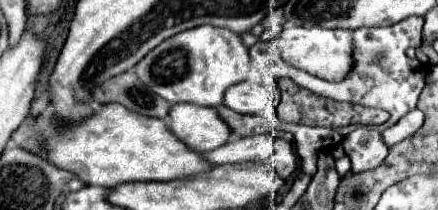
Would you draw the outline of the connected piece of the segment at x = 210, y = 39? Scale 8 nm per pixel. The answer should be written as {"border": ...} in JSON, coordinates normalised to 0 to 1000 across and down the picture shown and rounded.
{"border":[[[443,129],[365,205],[324,300],[306,319],[315,376],[356,452],[388,490],[443,490],[493,510],[511,471],[511,433],[548,386],[562,386],[571,338],[566,224],[553,186],[511,129]]]}

